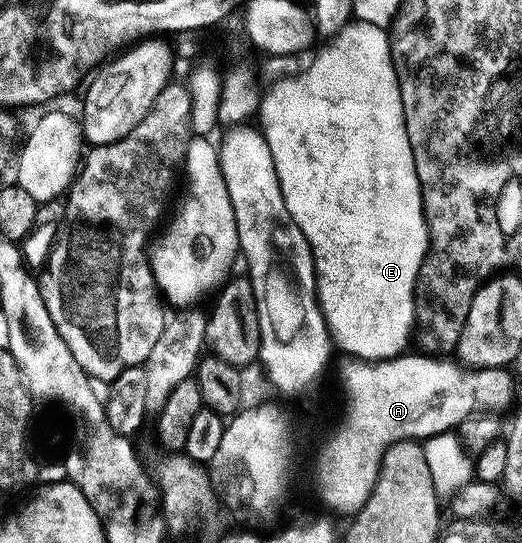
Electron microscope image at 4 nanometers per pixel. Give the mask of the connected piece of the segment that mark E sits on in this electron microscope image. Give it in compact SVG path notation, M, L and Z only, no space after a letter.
M351 21L336 35L332 36L324 43L325 47L316 55L316 60L301 73L297 79L284 79L281 83L276 83L272 88L267 88L266 94L261 98L260 108L258 112L259 130L264 136L264 140L270 145L270 157L274 157L274 169L278 173L278 185L282 189L282 201L286 201L286 209L290 213L290 217L294 217L294 221L298 225L298 229L302 229L302 233L306 237L306 241L312 246L312 257L316 264L316 298L320 305L320 312L324 314L324 321L328 324L328 334L331 342L335 344L341 352L356 356L359 359L369 361L389 361L396 356L405 354L408 343L408 338L413 338L414 324L416 321L416 278L420 275L420 266L424 260L424 254L428 252L428 226L424 220L424 206L422 205L422 197L420 196L420 182L416 176L416 166L414 165L414 153L410 149L410 137L406 137L406 125L404 124L404 114L402 113L402 97L398 89L398 81L394 73L394 65L392 64L392 45L390 42L390 35L387 30L378 25L368 24L365 21Z

